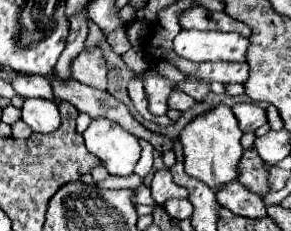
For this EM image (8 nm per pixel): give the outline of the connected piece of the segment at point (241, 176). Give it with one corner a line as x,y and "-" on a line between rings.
246,150
240,164
238,164
238,182
242,182
248,190
256,192
260,198
266,198
270,192
268,182
268,166
258,158
254,150

